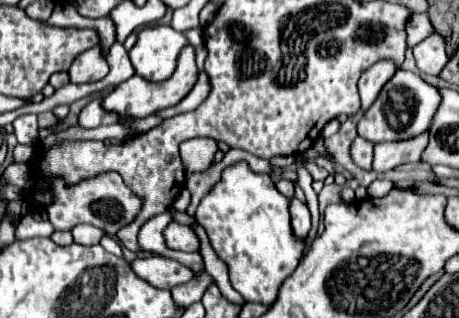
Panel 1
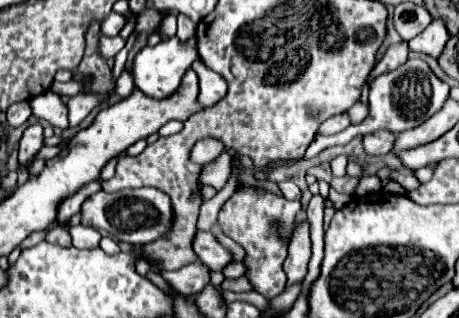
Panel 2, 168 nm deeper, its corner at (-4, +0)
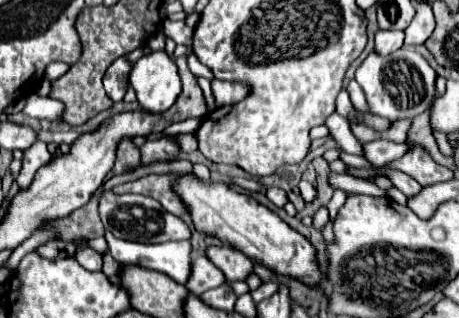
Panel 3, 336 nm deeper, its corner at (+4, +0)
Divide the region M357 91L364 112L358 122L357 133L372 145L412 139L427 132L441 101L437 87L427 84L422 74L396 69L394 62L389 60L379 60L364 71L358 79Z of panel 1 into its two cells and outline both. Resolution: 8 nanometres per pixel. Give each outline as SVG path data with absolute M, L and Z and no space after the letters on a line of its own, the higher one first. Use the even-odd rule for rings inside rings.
M379 60L363 72L357 83L362 112L367 112L370 109L384 85L394 76L395 72L397 69L394 62L389 60Z
M397 69L394 76L382 88L380 95L376 97L374 104L361 116L357 133L372 145L416 138L428 131L429 123L440 101L441 96L437 93L437 87L427 84L422 79L422 74Z

